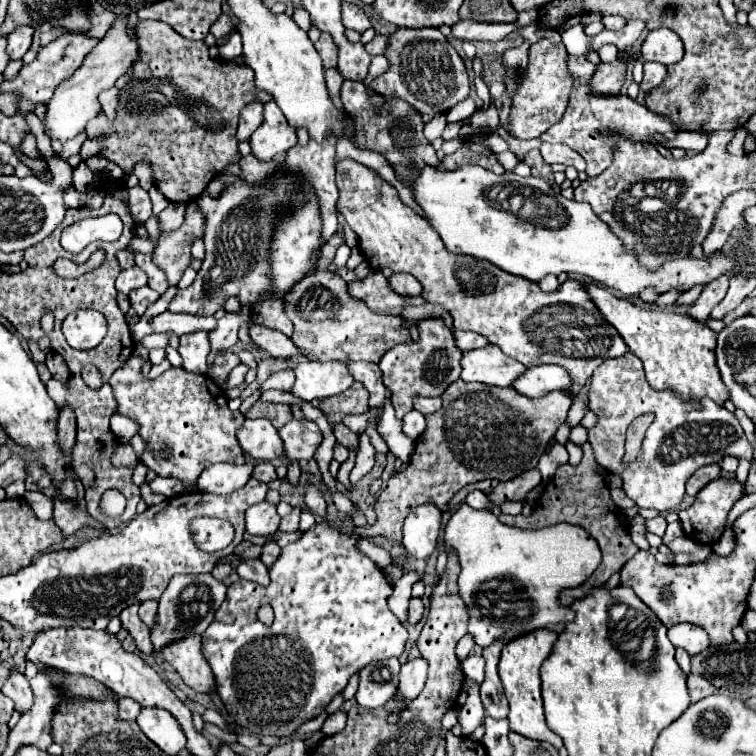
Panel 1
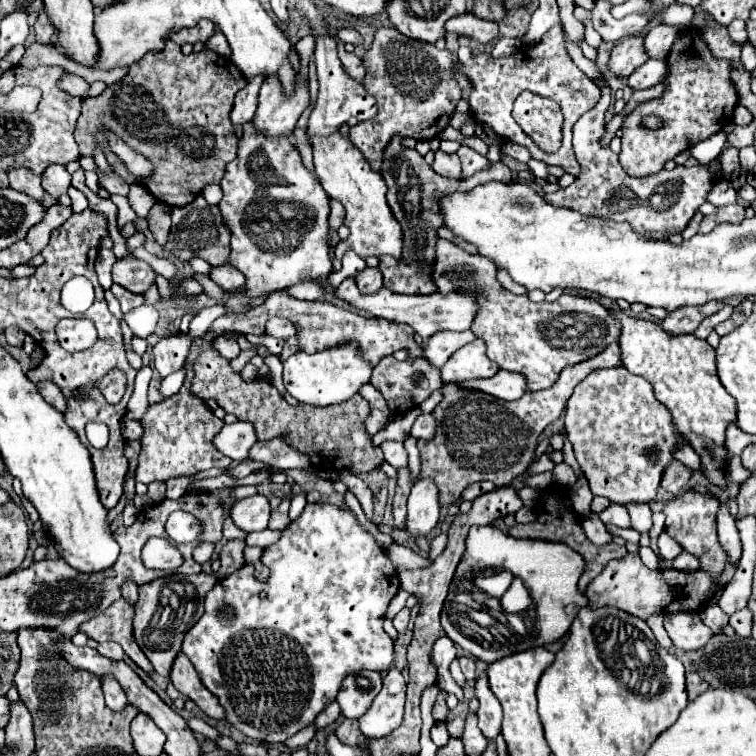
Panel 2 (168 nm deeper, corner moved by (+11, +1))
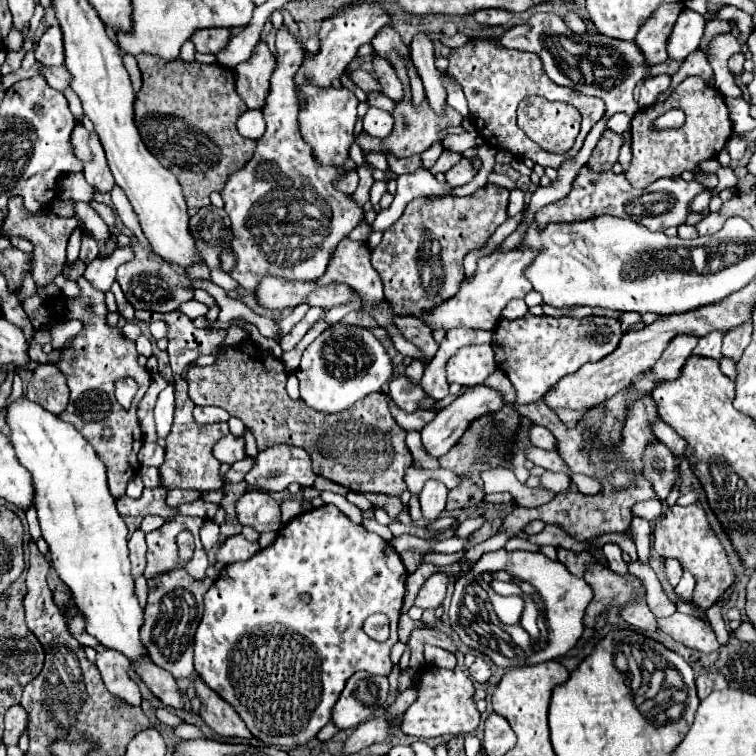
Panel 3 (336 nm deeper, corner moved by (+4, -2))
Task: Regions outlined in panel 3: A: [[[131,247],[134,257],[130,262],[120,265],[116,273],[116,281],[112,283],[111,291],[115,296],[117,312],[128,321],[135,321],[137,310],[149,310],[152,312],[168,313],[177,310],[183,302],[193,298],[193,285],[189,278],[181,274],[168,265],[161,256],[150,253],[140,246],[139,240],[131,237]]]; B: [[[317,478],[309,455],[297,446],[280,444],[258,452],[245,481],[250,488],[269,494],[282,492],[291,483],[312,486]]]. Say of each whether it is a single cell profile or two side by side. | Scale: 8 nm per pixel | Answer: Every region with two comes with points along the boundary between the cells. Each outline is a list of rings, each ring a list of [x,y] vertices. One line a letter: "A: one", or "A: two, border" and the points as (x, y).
A: two, border (117, 280), (126, 300), (137, 309)
B: one

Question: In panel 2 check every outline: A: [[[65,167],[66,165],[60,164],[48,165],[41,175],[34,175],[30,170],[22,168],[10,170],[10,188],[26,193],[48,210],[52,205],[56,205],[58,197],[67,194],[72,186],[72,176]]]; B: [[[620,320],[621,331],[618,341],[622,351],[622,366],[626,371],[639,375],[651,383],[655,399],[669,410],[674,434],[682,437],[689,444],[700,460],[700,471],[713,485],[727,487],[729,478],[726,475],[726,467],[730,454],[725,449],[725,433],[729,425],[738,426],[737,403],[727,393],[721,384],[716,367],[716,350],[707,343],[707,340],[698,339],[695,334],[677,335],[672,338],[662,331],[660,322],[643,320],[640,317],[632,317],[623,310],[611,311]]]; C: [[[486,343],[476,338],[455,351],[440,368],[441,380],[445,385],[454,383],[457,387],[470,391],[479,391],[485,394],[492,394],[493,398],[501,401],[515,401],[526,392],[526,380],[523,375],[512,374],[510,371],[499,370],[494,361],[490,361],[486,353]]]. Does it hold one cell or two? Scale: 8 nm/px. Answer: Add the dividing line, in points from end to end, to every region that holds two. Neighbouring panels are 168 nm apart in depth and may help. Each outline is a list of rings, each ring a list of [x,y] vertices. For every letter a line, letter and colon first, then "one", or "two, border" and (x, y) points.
A: two, border (40, 175), (42, 187), (57, 200)
B: one
C: two, border (498, 370), (488, 377), (457, 379), (453, 382)

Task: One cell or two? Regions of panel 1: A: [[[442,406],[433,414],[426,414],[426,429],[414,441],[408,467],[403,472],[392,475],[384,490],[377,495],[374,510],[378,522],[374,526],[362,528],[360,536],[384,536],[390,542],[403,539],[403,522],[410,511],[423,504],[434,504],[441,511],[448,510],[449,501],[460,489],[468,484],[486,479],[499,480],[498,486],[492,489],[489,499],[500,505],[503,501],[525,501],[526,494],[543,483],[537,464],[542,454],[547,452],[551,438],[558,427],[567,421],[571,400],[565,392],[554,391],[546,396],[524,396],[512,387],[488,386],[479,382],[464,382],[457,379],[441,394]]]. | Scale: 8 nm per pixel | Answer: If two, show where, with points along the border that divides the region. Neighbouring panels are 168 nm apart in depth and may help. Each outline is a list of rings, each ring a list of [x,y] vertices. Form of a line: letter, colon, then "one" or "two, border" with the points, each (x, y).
A: two, border (535, 468), (531, 467), (510, 479), (499, 482)

